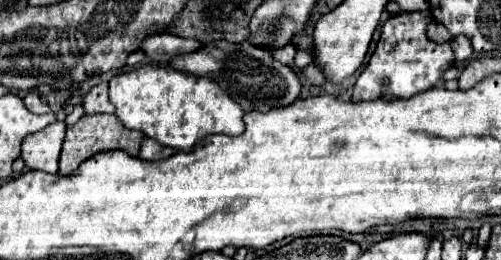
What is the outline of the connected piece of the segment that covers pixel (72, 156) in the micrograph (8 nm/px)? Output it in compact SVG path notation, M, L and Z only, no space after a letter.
M83 115L75 125L67 127L61 157L59 157L59 173L71 175L79 167L81 161L85 161L85 159L89 159L89 157L93 157L95 153L101 153L101 151L121 149L121 151L137 157L143 137L145 135L141 131L133 131L133 129L123 127L115 115Z

